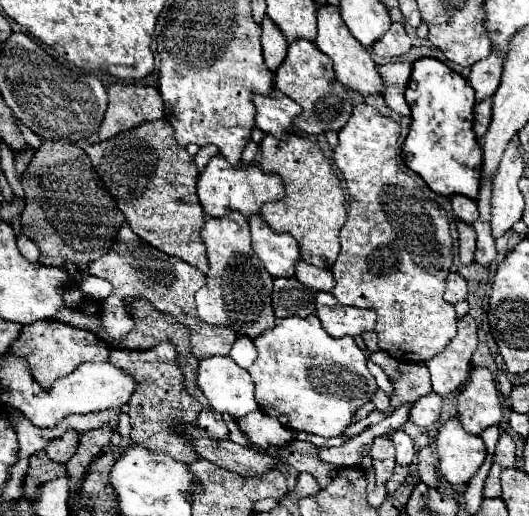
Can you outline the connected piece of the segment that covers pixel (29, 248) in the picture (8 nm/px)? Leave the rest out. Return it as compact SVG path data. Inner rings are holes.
M24 234L18 238L18 248L20 248L22 256L24 256L28 262L32 262L32 264L38 264L38 262L40 262L40 250L38 250L38 246L36 246L30 238L26 238Z

